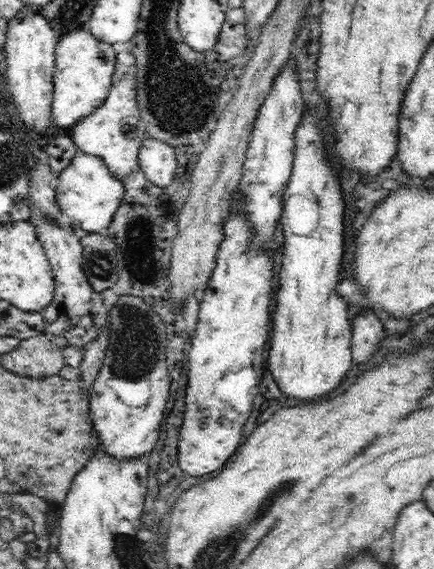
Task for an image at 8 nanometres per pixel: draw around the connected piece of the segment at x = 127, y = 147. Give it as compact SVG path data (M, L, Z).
M121 50L116 56L117 62L108 95L91 114L72 126L71 137L79 150L101 157L113 175L123 178L138 168L138 152L146 133L146 122L142 119L135 92L135 56L131 50Z

